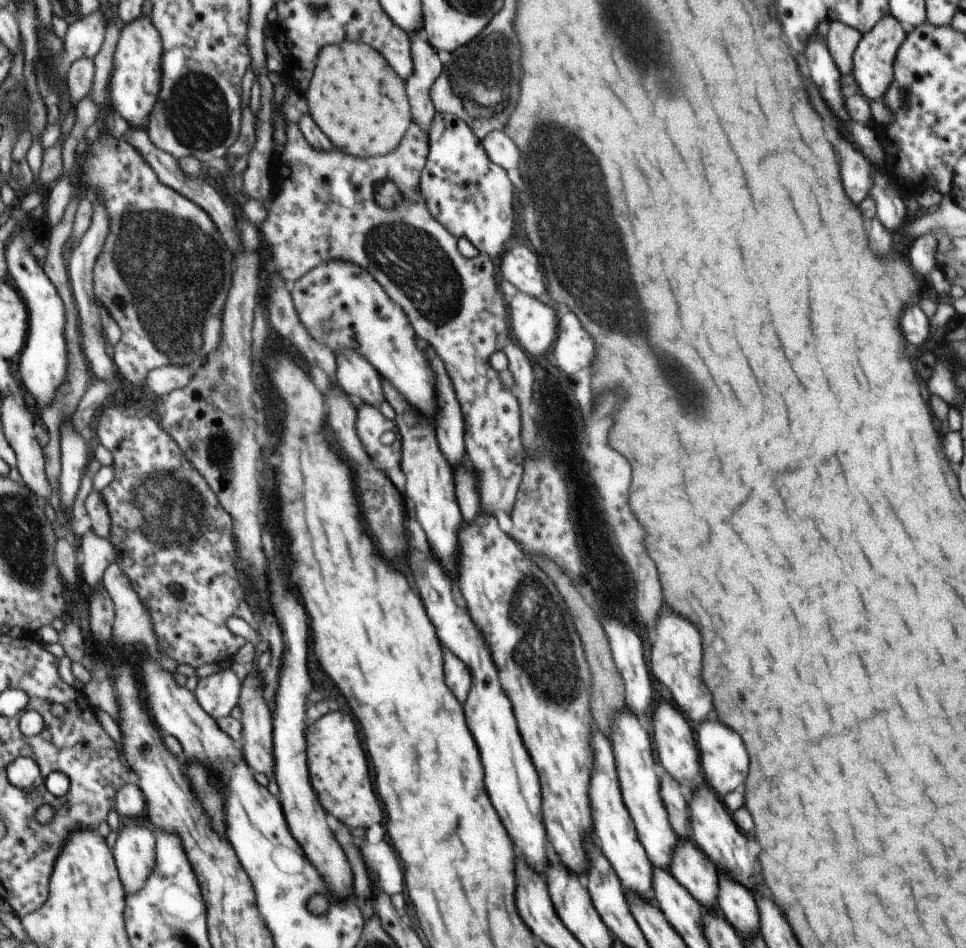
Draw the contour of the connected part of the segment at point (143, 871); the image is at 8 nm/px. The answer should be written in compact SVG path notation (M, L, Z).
M140 821L121 823L114 855L128 895L137 895L158 866L158 842L154 832Z

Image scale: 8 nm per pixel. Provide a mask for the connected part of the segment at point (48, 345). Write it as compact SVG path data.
M21 228L18 235L6 246L6 259L8 264L8 278L11 278L13 286L20 292L30 310L30 330L28 341L23 356L19 362L19 372L25 380L27 390L35 396L35 400L41 406L47 406L55 400L57 390L67 378L67 340L65 340L65 324L67 324L67 308L63 298L59 296L57 288L45 274L43 266L35 260L35 256L29 252L29 246L33 245L33 229L31 234Z

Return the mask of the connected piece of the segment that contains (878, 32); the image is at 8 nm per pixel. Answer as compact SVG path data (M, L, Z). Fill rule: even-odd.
M887 14L874 24L869 32L863 33L852 56L850 74L857 86L857 92L868 101L881 99L893 80L893 63L899 45L905 40L906 33L901 29L899 21Z

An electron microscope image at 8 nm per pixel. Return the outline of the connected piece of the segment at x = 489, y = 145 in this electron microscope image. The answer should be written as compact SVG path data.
M491 131L483 138L486 155L502 169L518 166L520 154L517 145L503 131Z

